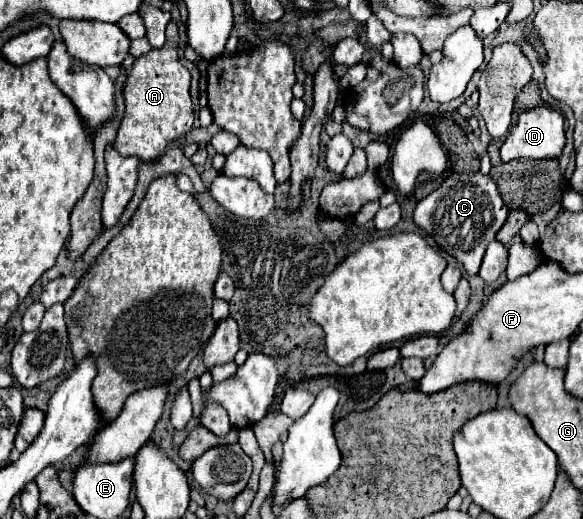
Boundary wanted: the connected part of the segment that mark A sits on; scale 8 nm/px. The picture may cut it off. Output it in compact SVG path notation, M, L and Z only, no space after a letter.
M170 21L166 27L166 43L160 49L150 49L144 57L136 59L132 69L126 75L124 81L124 117L120 121L118 127L118 135L116 135L116 143L114 149L120 155L136 155L142 161L154 161L168 143L184 137L194 123L194 111L192 111L192 99L190 99L190 71L180 63L178 57L178 25L176 21Z

